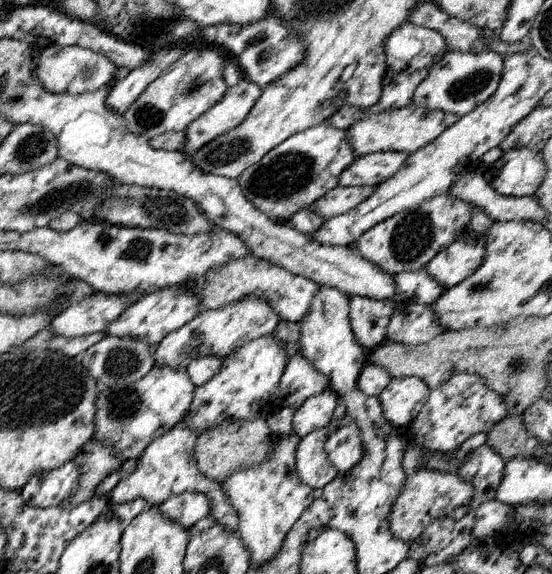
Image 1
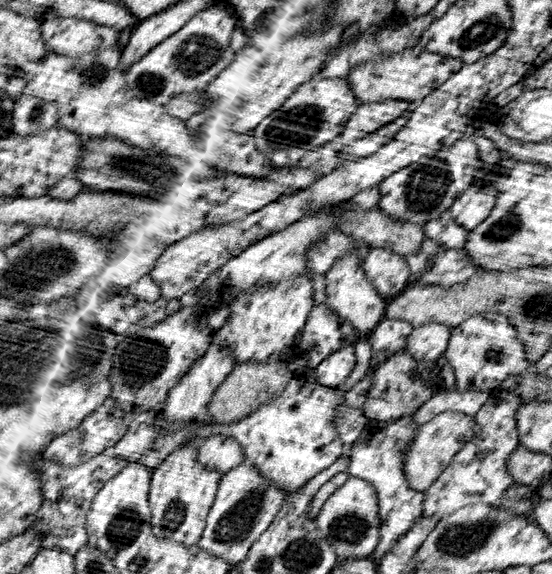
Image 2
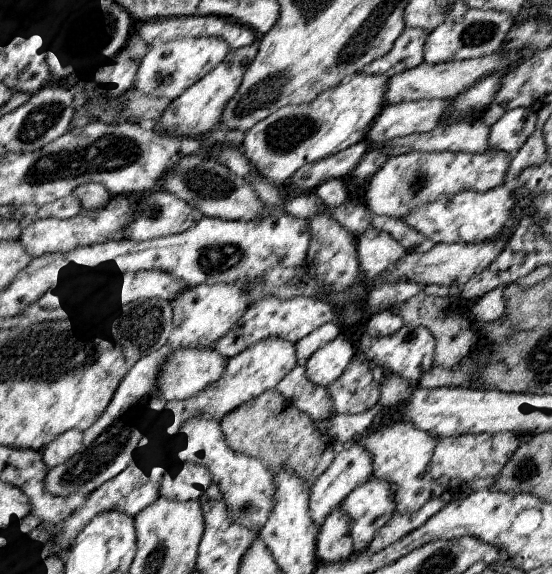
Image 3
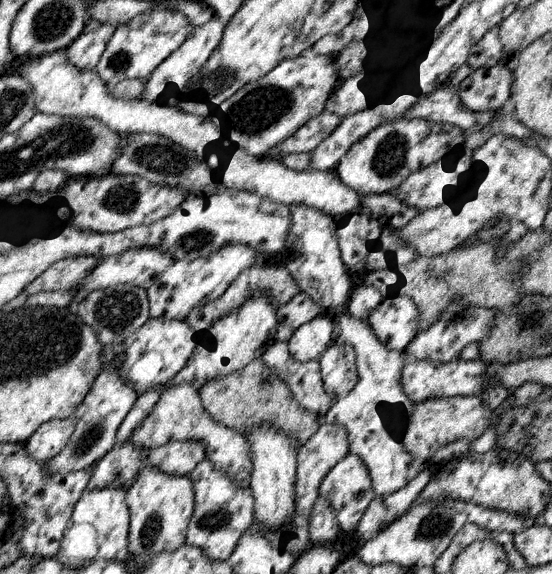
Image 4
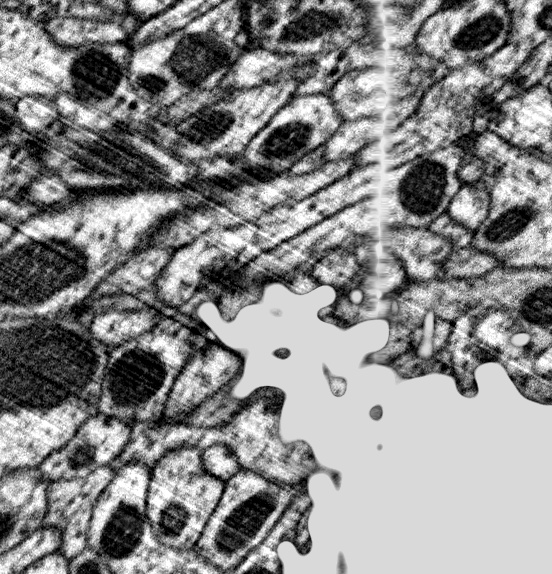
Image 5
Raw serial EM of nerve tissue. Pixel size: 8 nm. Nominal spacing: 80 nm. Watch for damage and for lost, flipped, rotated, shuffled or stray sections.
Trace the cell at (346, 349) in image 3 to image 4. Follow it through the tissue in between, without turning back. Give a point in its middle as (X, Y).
(309, 339)

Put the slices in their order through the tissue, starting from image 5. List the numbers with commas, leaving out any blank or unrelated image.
5, 2, 1, 4, 3

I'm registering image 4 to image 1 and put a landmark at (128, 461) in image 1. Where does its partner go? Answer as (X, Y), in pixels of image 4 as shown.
(130, 408)

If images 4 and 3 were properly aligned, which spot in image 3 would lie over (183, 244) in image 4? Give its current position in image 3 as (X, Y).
(209, 262)

